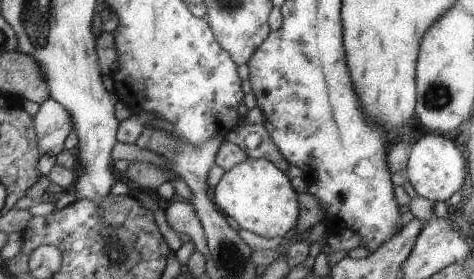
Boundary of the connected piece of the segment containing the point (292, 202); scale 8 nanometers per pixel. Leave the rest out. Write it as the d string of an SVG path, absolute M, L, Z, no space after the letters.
M246 158L230 168L215 188L211 189L213 202L225 216L230 216L254 237L272 239L284 237L297 224L299 217L298 193L291 180L267 159Z

